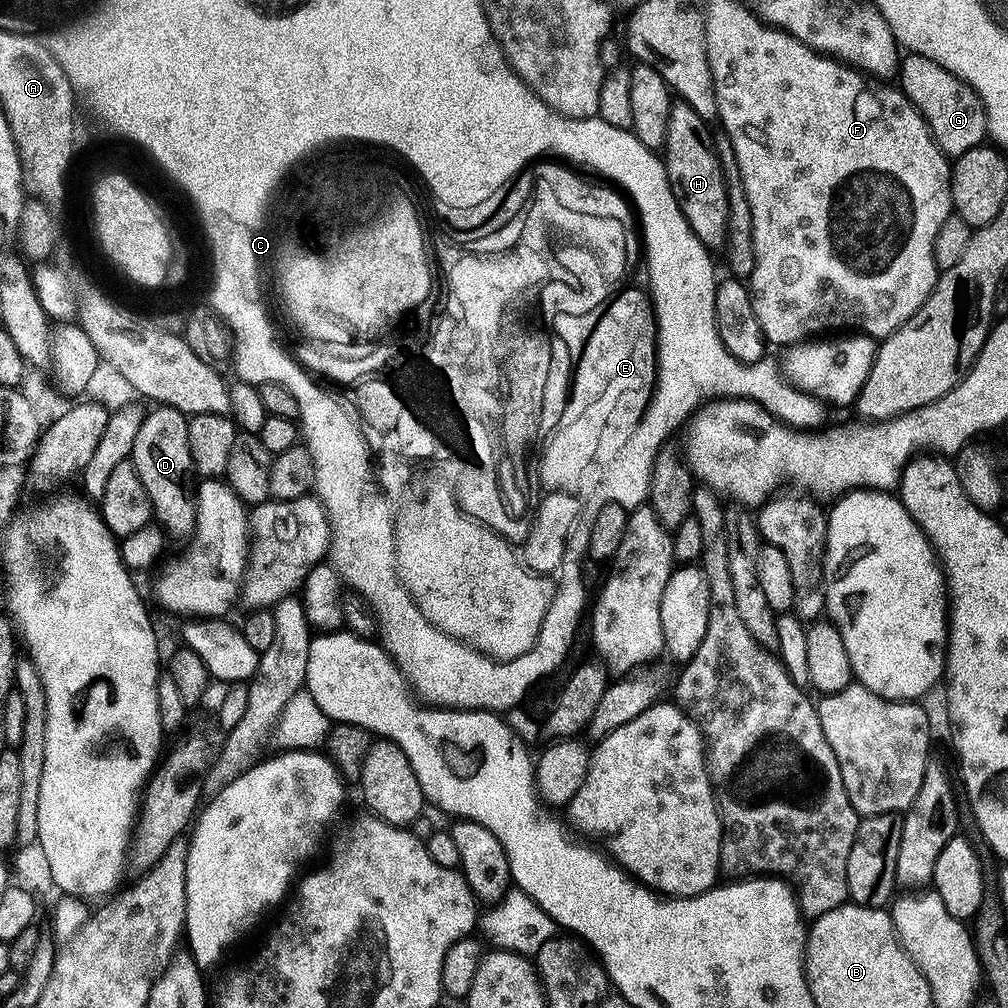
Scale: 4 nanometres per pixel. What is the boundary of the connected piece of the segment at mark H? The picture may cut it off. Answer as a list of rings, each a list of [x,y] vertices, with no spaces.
[[[681,100],[675,101],[667,119],[662,159],[671,192],[682,210],[683,217],[705,247],[715,250],[718,246],[723,247],[727,241],[728,215],[731,208],[728,205],[724,170],[715,150],[712,132],[708,128],[709,123],[693,107]]]

